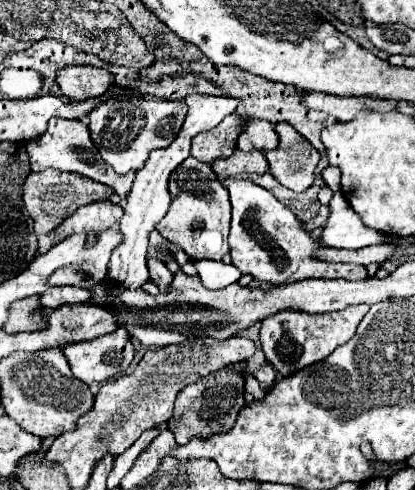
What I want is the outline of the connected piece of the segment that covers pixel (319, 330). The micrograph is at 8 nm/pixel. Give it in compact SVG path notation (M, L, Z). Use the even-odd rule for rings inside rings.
M361 304L337 312L323 312L317 316L309 316L309 312L277 312L273 316L267 316L261 322L261 346L265 358L275 366L279 374L293 374L313 362L327 358L335 348L349 342L367 312L369 306Z

